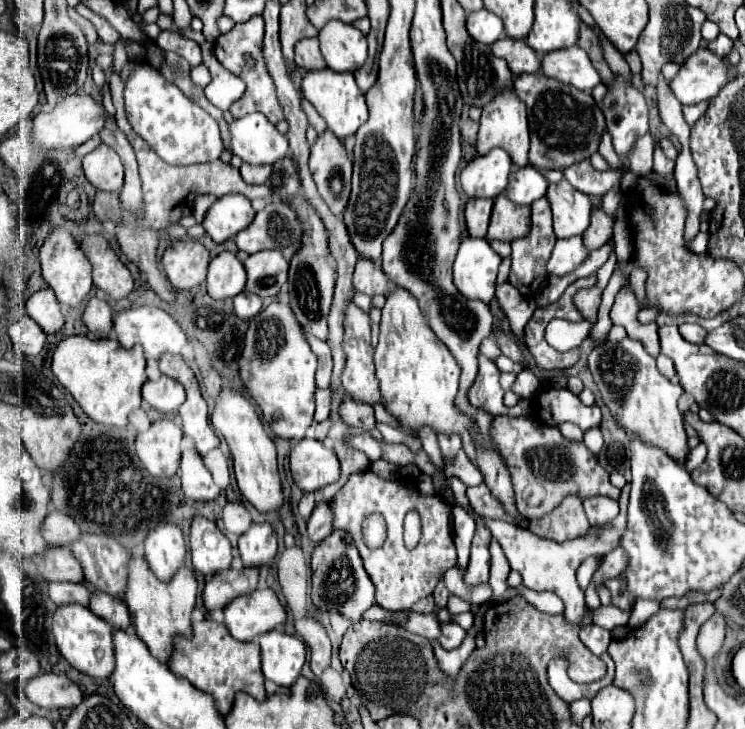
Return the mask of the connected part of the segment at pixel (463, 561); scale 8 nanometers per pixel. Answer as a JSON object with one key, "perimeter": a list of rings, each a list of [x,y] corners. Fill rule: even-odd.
{"perimeter":[[[455,506],[451,512],[453,519],[453,537],[457,546],[457,568],[467,570],[469,564],[469,550],[471,550],[471,540],[475,534],[475,520],[459,506]]]}

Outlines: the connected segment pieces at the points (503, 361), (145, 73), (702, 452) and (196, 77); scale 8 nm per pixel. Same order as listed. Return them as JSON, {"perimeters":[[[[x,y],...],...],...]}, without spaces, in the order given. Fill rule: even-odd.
{"perimeters":[[[[499,356],[497,360],[495,360],[495,364],[497,364],[497,368],[501,370],[501,372],[515,372],[515,374],[519,374],[519,372],[523,372],[523,366],[521,364],[517,364],[517,362],[511,362],[507,356]]],[[[147,60],[135,62],[125,82],[125,110],[133,130],[173,166],[213,162],[223,152],[219,124],[201,106],[191,102],[175,84],[153,68]]],[[[699,444],[697,448],[693,448],[693,450],[691,450],[689,454],[687,454],[687,462],[685,462],[685,470],[687,470],[687,472],[693,472],[695,468],[699,468],[699,466],[703,464],[705,456],[707,456],[707,448],[705,448],[703,444]]],[[[201,64],[199,68],[191,68],[191,80],[193,80],[193,84],[205,88],[211,82],[211,72],[207,70],[205,64]]]]}

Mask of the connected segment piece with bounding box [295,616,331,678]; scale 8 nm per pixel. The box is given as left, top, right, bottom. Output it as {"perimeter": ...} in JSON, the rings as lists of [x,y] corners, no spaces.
{"perimeter":[[[309,616],[299,620],[295,624],[295,630],[297,630],[297,636],[303,638],[305,644],[309,646],[311,670],[315,672],[317,678],[321,678],[323,670],[331,664],[331,642],[329,642],[329,636],[325,634],[323,626],[315,618],[309,618]]]}

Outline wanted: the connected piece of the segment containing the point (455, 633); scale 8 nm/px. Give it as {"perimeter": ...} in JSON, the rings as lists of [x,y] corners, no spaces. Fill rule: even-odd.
{"perimeter":[[[451,622],[451,624],[441,624],[441,636],[439,636],[439,644],[445,648],[445,650],[453,650],[457,648],[465,638],[465,630]]]}

